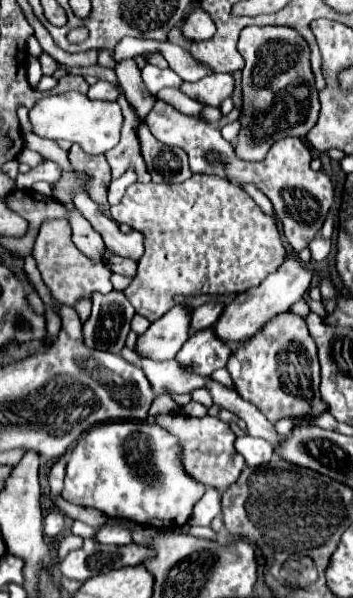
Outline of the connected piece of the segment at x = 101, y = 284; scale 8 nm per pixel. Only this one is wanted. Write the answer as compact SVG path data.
M45 220L41 224L33 258L37 260L37 268L43 276L43 282L49 286L53 298L61 304L75 304L79 298L91 298L91 292L111 292L111 272L103 266L103 262L91 262L71 240L71 226L63 220Z

